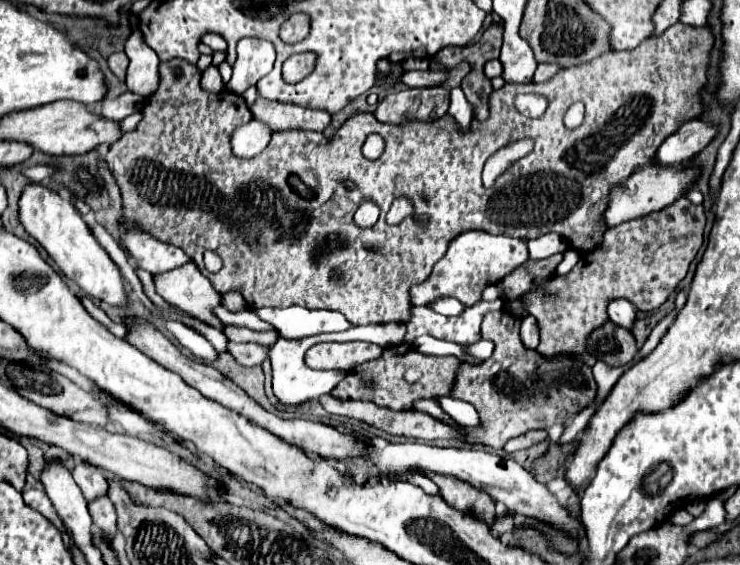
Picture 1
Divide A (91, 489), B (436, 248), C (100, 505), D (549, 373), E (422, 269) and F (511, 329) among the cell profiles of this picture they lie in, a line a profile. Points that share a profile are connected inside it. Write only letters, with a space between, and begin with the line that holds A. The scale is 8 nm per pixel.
A
B E
C
D F

